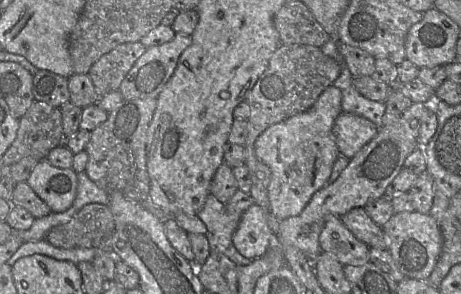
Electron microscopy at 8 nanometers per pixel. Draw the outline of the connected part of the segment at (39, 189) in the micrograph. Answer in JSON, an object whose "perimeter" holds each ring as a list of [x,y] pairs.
{"perimeter":[[[44,159],[37,163],[26,183],[53,212],[64,212],[73,205],[78,178],[73,169],[54,167]]]}

